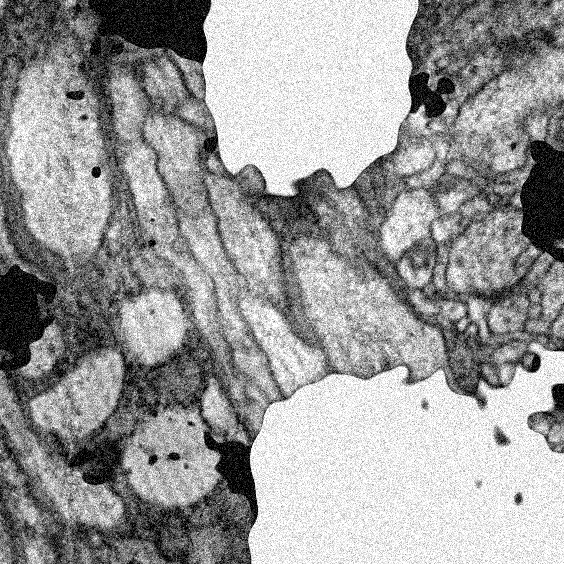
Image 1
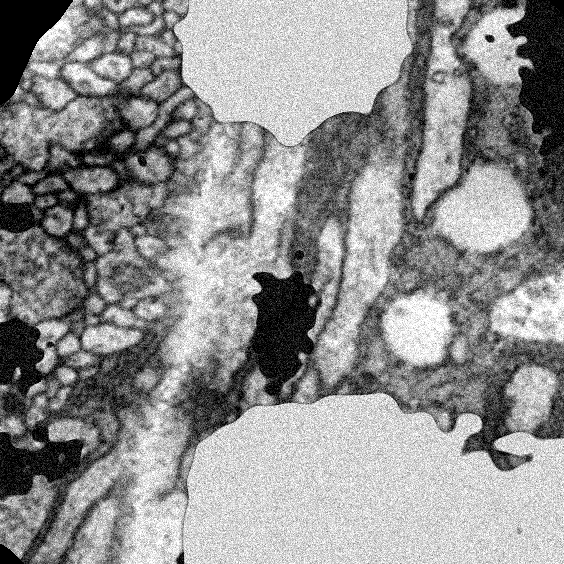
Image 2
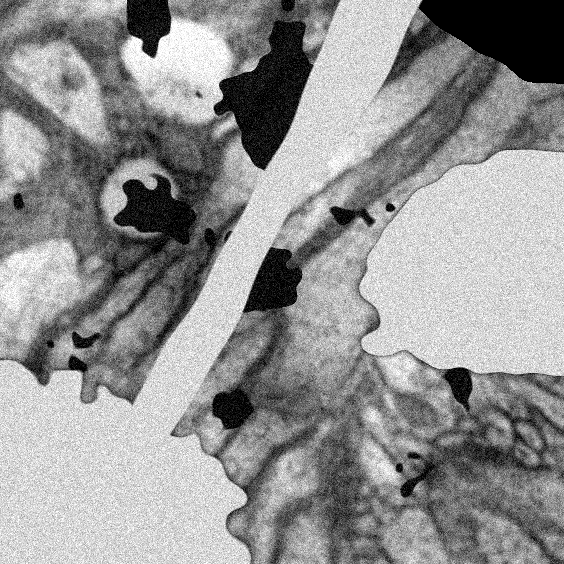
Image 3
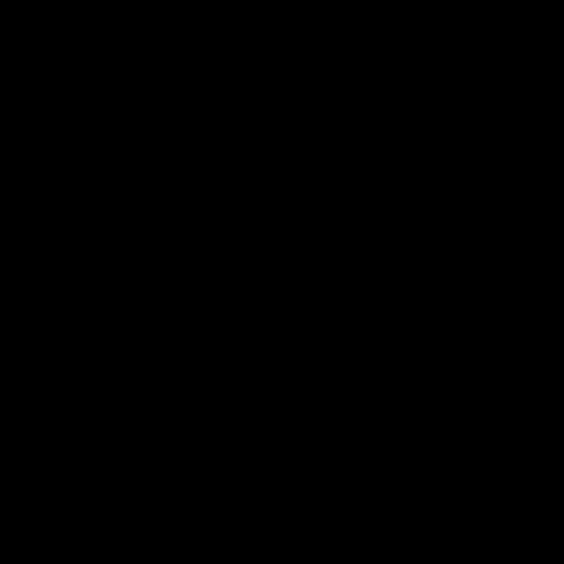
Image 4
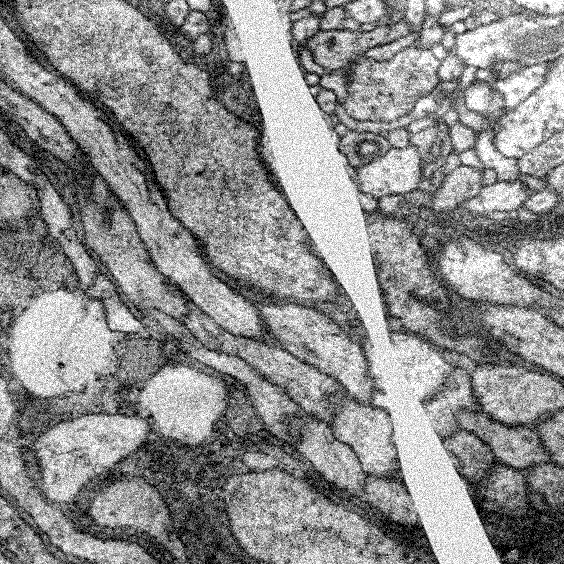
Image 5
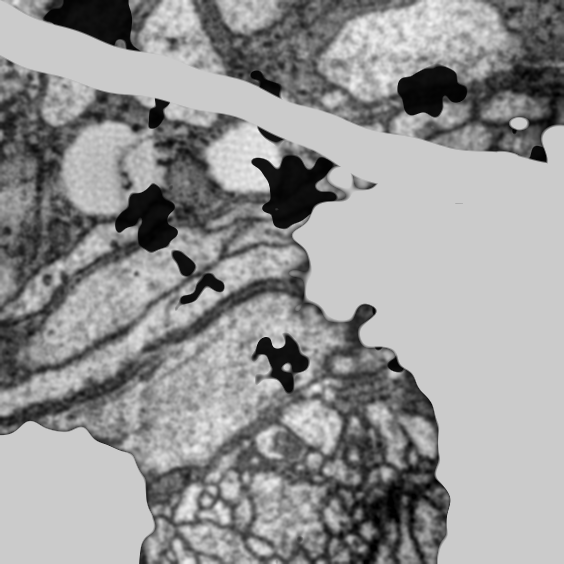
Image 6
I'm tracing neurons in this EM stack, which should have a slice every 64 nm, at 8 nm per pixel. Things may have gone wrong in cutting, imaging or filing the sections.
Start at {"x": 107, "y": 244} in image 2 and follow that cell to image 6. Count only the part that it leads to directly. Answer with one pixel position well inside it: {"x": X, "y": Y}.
{"x": 287, "y": 512}

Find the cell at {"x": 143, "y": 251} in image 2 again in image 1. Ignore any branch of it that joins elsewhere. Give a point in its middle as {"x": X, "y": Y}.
{"x": 447, "y": 228}

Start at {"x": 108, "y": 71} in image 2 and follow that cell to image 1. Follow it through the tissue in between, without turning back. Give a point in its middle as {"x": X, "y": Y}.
{"x": 512, "y": 352}

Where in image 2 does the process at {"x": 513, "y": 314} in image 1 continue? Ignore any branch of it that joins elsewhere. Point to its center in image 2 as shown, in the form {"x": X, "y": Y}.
{"x": 160, "y": 87}

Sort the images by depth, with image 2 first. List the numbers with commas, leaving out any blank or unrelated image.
2, 3, 6, 5, 1

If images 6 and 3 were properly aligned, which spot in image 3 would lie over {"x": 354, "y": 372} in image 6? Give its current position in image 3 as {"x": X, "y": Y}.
{"x": 343, "y": 387}

